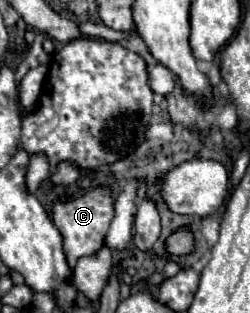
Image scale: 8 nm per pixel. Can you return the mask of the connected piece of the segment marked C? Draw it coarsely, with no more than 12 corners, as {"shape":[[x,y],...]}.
{"shape":[[108,186],[60,196],[52,220],[70,268],[104,246],[114,218]]}

